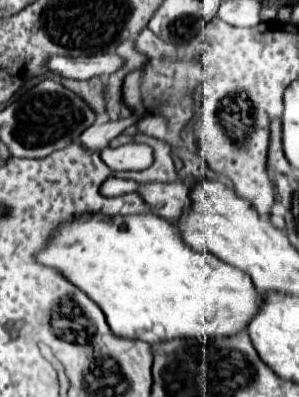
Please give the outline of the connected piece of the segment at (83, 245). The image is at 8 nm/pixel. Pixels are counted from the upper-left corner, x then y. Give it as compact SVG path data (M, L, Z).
M154 213L142 215L84 215L78 221L68 221L56 233L50 245L38 253L38 261L56 267L68 281L80 287L104 311L114 335L162 343L174 337L234 337L246 331L246 323L262 309L264 293L254 289L252 279L214 257L208 251L196 251L184 243L178 227Z

